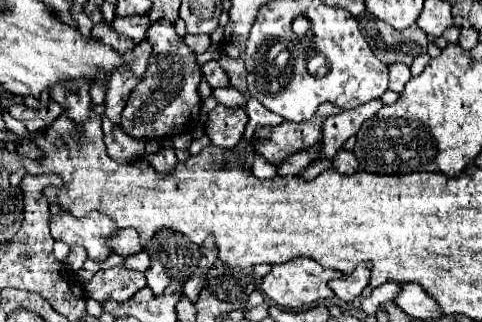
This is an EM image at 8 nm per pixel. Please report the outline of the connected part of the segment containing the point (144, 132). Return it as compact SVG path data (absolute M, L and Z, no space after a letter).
M160 19L148 27L146 41L152 43L152 55L142 81L130 93L122 111L120 127L134 139L146 137L174 137L180 133L192 133L198 123L202 99L198 93L200 65L196 55L186 47L182 37L174 31L172 21Z

